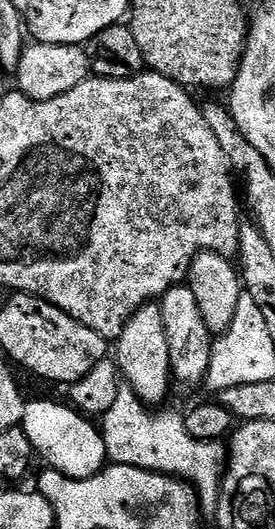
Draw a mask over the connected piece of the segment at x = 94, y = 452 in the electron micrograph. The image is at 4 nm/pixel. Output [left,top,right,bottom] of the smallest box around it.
[22,400,108,481]

